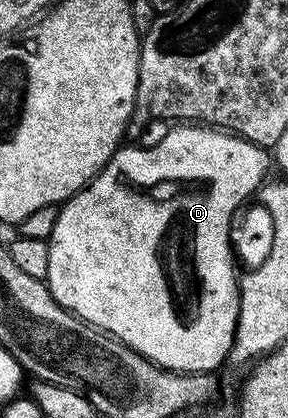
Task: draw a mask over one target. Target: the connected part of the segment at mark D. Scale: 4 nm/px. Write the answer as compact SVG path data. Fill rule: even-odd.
M180 123L169 129L172 130L149 149L117 148L104 168L80 192L59 206L60 214L54 223L54 231L47 240L50 247L50 271L46 284L52 298L63 309L115 337L153 365L171 369L173 373L212 373L220 364L229 360L239 319L240 283L238 270L236 271L238 265L234 260L232 241L229 237L234 214L249 200L247 197L251 193L253 196L265 183L268 163L270 167L270 153L269 150L236 136L235 133L221 131L216 127L199 123Z

